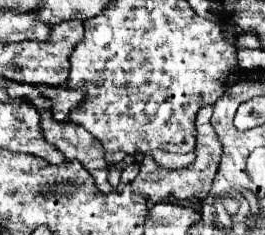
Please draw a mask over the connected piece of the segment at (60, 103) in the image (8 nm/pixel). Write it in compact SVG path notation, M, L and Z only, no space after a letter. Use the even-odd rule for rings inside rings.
M53 88L53 94L45 94L45 98L49 98L49 102L51 102L53 118L57 122L65 122L69 116L69 110L83 100L83 94L65 90L65 88Z

